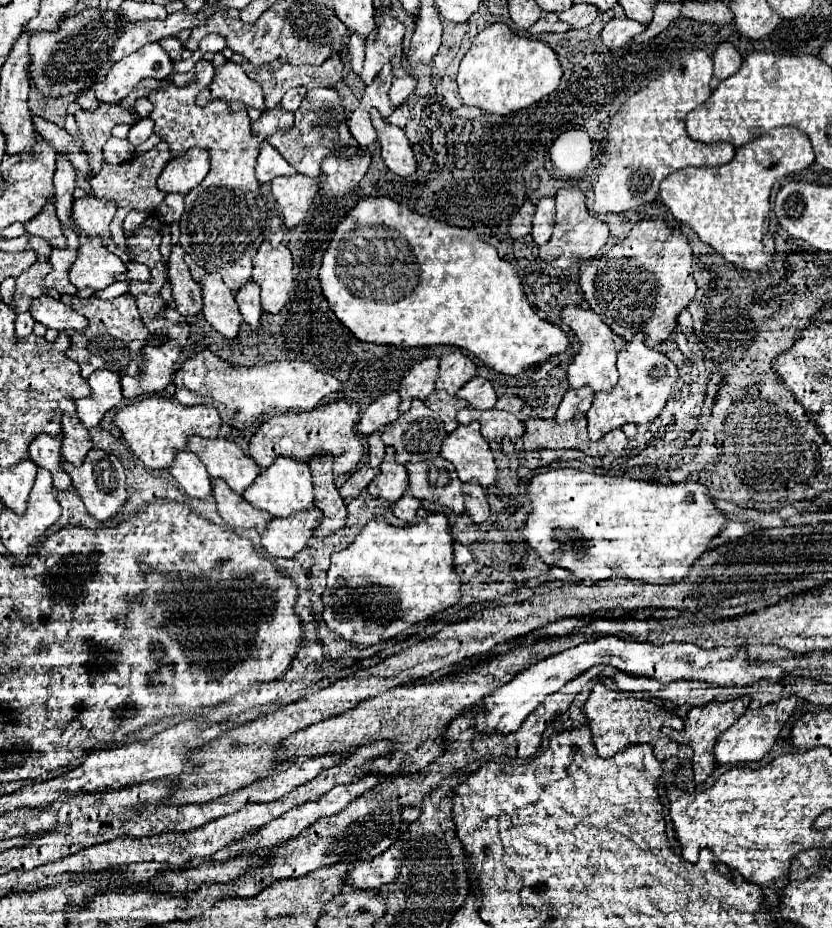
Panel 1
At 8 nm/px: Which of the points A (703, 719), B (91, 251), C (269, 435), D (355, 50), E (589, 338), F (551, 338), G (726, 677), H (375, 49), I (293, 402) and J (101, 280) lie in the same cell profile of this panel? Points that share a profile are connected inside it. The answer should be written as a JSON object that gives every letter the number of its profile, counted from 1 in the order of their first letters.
{"A":1,"B":2,"C":3,"D":4,"E":5,"F":6,"G":7,"H":8,"I":9,"J":2}

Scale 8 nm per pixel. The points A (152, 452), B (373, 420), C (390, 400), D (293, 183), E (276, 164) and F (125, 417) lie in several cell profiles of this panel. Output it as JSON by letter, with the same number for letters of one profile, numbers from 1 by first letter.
{"A":1,"B":2,"C":2,"D":3,"E":4,"F":1}

